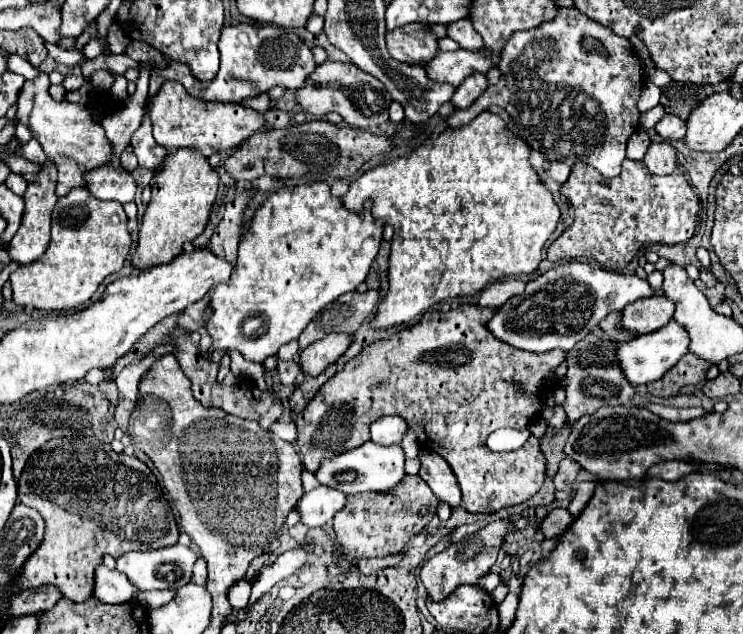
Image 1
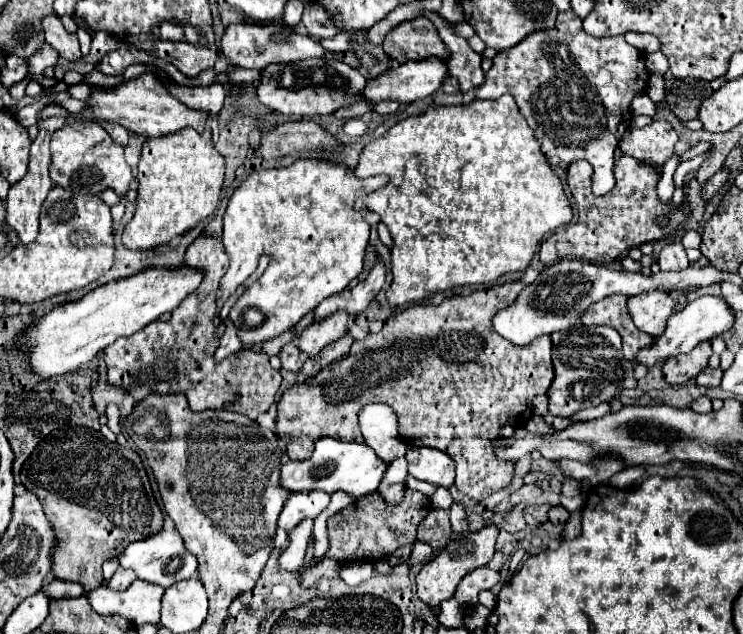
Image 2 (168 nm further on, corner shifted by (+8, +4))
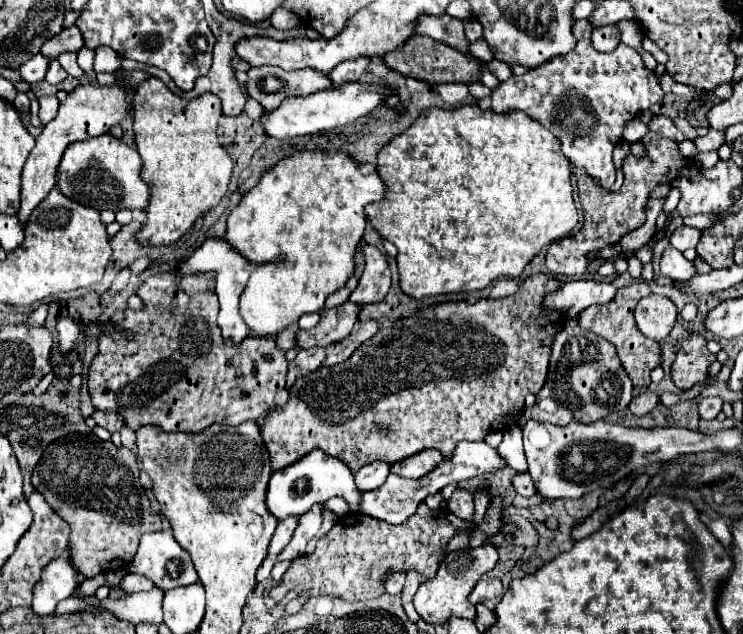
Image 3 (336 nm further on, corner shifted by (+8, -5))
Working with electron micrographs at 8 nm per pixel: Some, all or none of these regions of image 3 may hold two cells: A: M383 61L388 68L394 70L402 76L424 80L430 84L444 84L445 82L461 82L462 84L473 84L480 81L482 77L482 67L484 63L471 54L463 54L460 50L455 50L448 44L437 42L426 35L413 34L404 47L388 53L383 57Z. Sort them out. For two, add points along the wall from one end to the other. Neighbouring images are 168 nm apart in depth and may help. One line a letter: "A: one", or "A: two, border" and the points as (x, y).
A: one

